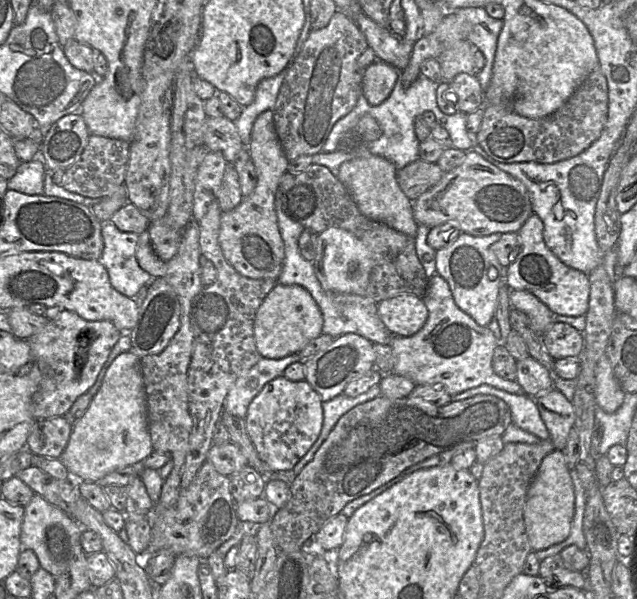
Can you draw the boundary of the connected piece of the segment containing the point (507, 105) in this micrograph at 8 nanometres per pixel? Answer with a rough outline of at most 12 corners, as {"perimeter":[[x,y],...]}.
{"perimeter":[[596,67],[540,119],[486,104],[474,139],[500,163],[555,163],[601,135]]}

